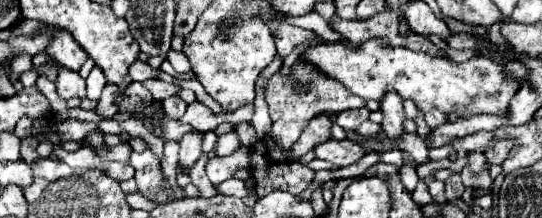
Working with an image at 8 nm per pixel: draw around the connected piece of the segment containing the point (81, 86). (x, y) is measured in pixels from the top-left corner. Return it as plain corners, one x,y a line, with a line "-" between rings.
59,68
59,76
57,76
57,94
63,98
63,100
71,100
71,98
87,98
87,92
85,92
85,80
73,72
73,70
67,70
67,68

